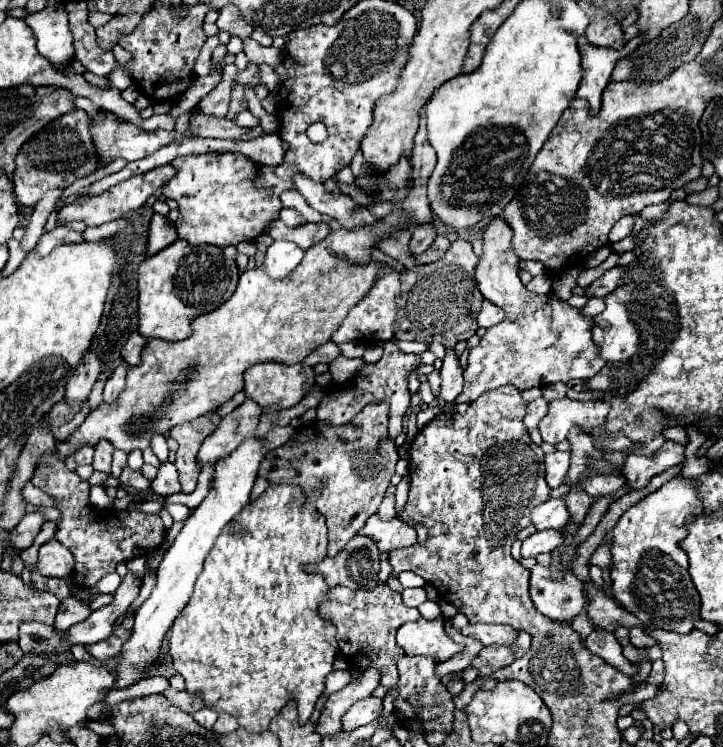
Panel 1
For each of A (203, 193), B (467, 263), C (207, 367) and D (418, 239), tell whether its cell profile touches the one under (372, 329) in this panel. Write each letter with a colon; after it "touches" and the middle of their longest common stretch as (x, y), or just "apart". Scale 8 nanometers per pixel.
A: apart
B: touches (395, 305)
C: touches (350, 309)
D: apart

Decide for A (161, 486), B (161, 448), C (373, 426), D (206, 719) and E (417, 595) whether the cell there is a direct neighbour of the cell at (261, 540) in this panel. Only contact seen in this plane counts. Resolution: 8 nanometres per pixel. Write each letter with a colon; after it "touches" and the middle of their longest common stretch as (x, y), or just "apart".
A: apart
B: apart
C: touches (313, 505)
D: touches (211, 709)
E: apart

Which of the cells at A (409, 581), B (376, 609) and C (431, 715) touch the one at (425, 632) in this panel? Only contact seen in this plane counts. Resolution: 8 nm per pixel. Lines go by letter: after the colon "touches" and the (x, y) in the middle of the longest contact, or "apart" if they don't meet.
A: apart
B: touches (397, 630)
C: touches (422, 655)

